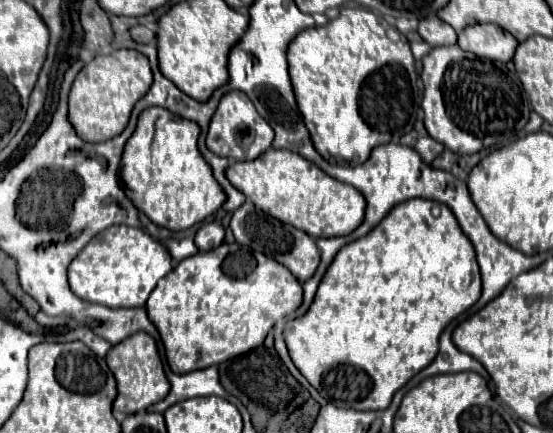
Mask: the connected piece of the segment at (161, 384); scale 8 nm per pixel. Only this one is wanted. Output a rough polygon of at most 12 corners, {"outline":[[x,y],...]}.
{"outline":[[145,331],[105,357],[117,381],[115,415],[169,393],[155,339]]}

